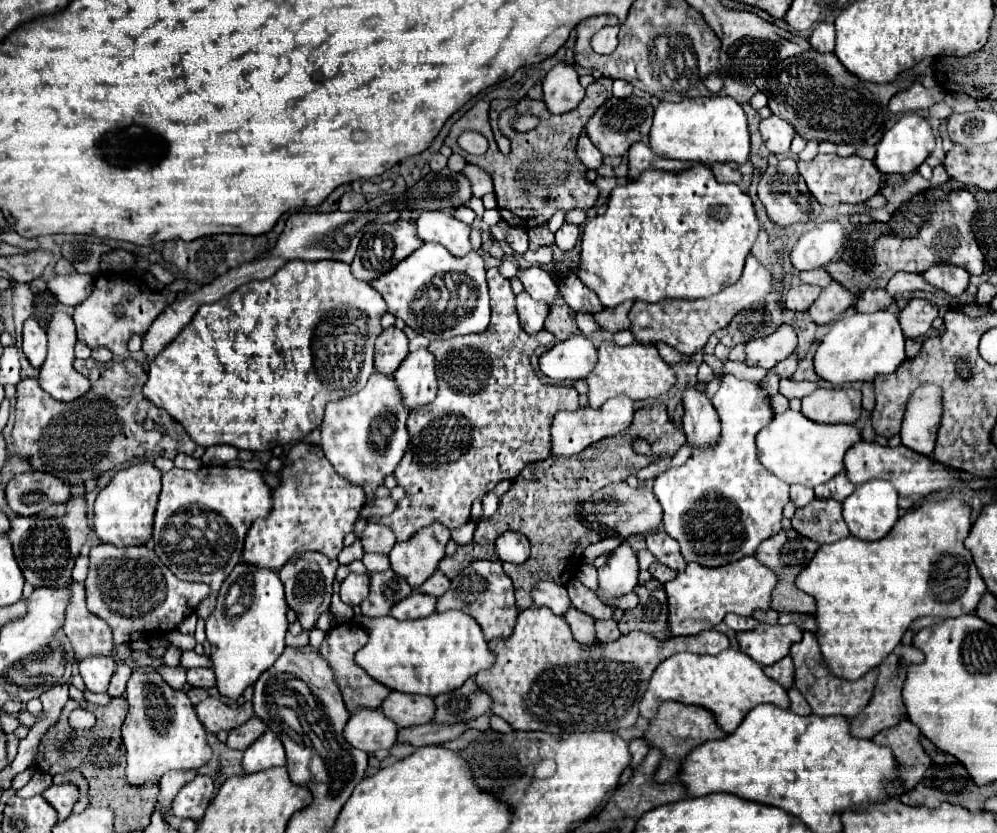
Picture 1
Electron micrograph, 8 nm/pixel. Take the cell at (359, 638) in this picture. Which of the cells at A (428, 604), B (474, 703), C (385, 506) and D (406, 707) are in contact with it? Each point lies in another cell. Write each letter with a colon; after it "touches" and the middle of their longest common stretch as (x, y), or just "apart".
A: apart
B: apart
C: apart
D: touches (384, 700)

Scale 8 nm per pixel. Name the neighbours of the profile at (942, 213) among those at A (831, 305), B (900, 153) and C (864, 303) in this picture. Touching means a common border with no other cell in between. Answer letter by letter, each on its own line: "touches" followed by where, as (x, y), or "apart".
A: touches (845, 287)
B: apart
C: touches (871, 288)

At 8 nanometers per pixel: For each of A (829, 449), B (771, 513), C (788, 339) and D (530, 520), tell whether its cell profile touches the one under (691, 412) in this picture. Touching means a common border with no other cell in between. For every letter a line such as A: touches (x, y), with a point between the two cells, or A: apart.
A: apart
B: touches (719, 427)
C: apart
D: touches (684, 434)

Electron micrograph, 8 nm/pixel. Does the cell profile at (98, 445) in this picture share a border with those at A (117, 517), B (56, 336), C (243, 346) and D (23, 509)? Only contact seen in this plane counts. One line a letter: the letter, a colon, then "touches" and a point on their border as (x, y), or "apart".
A: touches (132, 462)
B: touches (68, 400)
C: touches (169, 414)
D: touches (52, 475)

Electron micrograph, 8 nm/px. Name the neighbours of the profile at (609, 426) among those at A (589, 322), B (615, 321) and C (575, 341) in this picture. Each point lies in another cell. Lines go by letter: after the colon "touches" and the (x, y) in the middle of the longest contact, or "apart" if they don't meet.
A: apart
B: apart
C: apart

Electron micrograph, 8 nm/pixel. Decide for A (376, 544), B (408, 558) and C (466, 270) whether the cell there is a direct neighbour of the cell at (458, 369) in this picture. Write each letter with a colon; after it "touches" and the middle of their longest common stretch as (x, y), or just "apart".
A: touches (384, 525)
B: touches (425, 527)
C: touches (489, 316)

